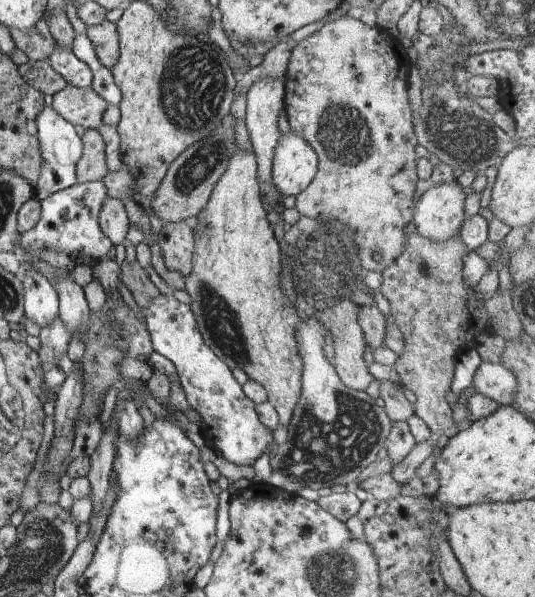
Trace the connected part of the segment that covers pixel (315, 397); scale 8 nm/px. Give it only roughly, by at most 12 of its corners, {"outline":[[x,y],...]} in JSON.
{"outline":[[301,316],[302,389],[267,484],[353,485],[394,424]]}

